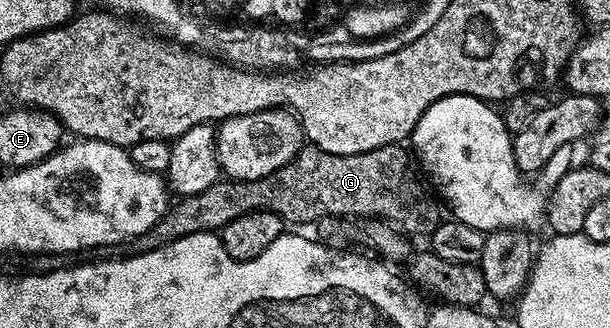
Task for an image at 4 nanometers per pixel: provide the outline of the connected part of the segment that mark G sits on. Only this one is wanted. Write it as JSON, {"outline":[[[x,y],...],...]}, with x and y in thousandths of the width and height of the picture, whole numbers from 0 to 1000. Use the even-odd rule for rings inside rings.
{"outline":[[[661,439],[611,451],[579,476],[552,476],[531,457],[498,451],[485,482],[474,488],[474,500],[454,512],[454,524],[441,524],[441,537],[428,537],[428,549],[361,549],[336,573],[336,585],[293,604],[289,628],[287,619],[275,625],[264,671],[257,671],[244,707],[184,750],[154,750],[146,787],[152,799],[180,799],[185,787],[231,780],[311,713],[364,704],[366,689],[389,671],[389,659],[423,640],[448,646],[470,683],[521,683],[533,665],[590,652],[590,668],[631,677],[669,720],[705,720],[723,674],[723,628],[715,595],[708,582],[707,595],[687,558],[674,494],[677,500],[675,473]]]}

